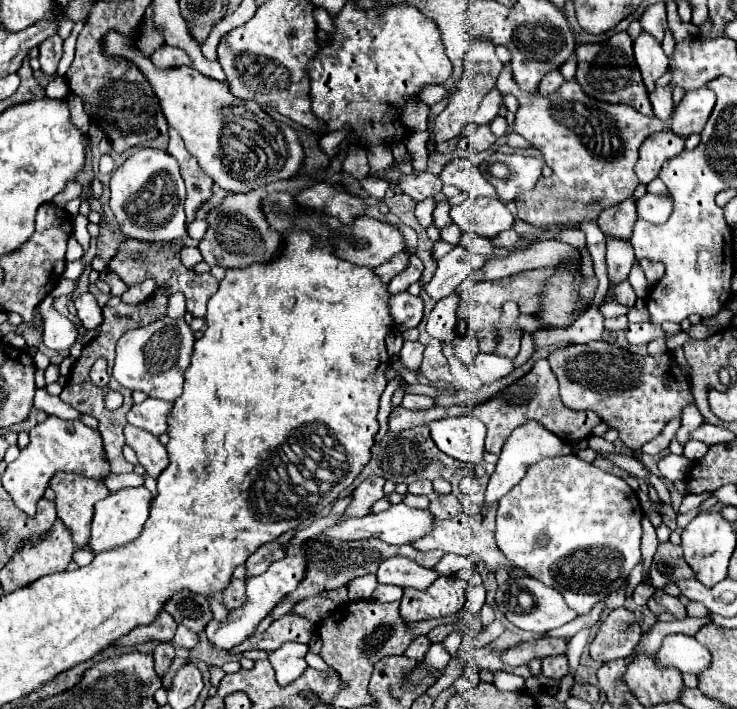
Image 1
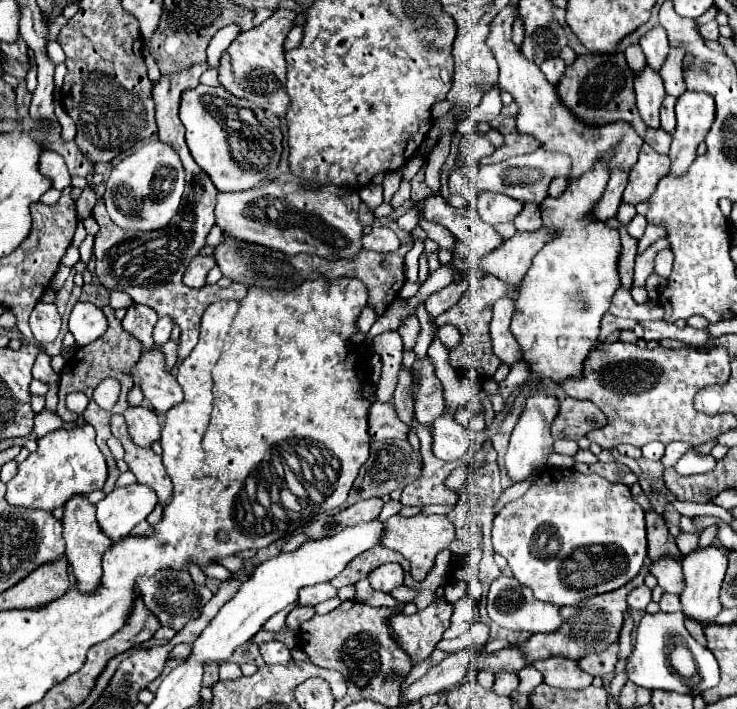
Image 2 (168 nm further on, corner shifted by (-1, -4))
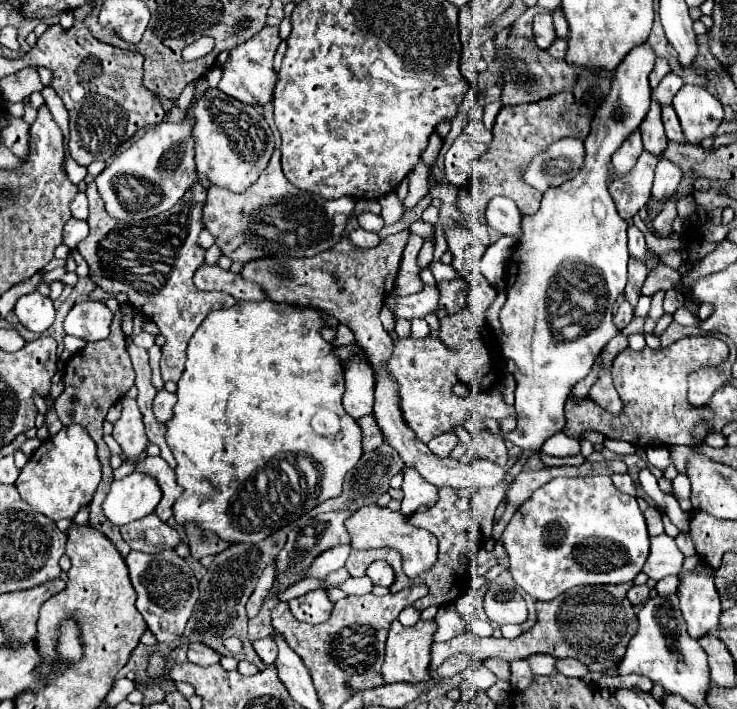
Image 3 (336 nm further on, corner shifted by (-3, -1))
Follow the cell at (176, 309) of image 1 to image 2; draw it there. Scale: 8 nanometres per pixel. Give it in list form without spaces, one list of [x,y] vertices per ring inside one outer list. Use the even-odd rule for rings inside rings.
[[[159,320],[155,324],[155,330],[153,330],[153,340],[155,340],[155,346],[161,346],[169,340],[169,334],[171,334],[171,328],[173,328],[173,322],[171,320]]]

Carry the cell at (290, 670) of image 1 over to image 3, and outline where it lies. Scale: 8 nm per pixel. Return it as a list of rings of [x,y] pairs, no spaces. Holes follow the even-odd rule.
[[[265,637],[265,639],[257,639],[253,641],[253,647],[257,651],[257,655],[269,665],[269,663],[275,663],[275,657],[279,653],[277,645],[275,645],[275,639],[273,637]]]

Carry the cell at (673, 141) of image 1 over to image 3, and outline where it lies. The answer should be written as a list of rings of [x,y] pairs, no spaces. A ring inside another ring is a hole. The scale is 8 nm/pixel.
[[[643,151],[637,165],[633,167],[633,171],[623,177],[623,179],[615,179],[609,185],[609,191],[613,195],[617,213],[623,219],[631,219],[641,207],[647,205],[649,197],[651,197],[651,185],[653,185],[653,175],[655,175],[655,165],[659,163],[659,157],[655,157],[653,153]]]

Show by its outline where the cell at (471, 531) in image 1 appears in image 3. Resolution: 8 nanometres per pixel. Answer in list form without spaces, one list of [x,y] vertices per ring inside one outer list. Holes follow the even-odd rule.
[[[367,505],[353,513],[347,519],[347,529],[351,533],[351,547],[353,549],[375,549],[375,547],[391,547],[397,549],[403,557],[403,569],[407,577],[419,577],[421,573],[429,571],[431,565],[437,561],[437,537],[427,529],[419,529],[415,525],[407,525],[407,515],[401,511],[391,511],[379,505]]]

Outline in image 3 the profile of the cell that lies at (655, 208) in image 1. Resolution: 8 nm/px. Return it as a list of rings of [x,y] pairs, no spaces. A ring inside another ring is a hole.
[[[635,225],[629,227],[629,253],[637,259],[645,259],[645,235]]]

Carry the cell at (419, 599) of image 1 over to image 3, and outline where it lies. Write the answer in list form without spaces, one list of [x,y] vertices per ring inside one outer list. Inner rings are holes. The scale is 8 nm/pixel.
[[[435,619],[419,621],[413,627],[405,627],[399,621],[393,621],[391,629],[389,629],[389,637],[387,637],[385,661],[383,661],[383,667],[381,667],[385,683],[397,683],[397,681],[419,683],[419,681],[427,681],[431,677],[427,667],[429,667],[429,661],[431,661],[433,635],[435,635]]]

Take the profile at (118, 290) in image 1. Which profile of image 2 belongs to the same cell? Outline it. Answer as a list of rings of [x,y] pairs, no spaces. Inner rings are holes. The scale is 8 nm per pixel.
[[[108,290],[110,294],[109,305],[114,309],[127,309],[132,305],[133,301],[125,292],[119,292],[117,290]]]

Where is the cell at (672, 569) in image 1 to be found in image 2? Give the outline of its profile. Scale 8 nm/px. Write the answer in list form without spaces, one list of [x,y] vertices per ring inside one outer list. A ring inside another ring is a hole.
[[[655,510],[645,512],[645,522],[647,522],[647,540],[649,540],[649,558],[657,560],[657,556],[663,554],[679,554],[675,546],[675,538],[667,532],[665,520],[661,514]]]

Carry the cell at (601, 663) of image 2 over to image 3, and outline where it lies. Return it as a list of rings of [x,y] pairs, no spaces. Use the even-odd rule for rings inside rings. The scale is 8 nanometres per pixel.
[[[561,659],[561,661],[557,661],[557,669],[565,677],[585,677],[589,673],[589,667],[585,663],[573,661],[573,659]]]

